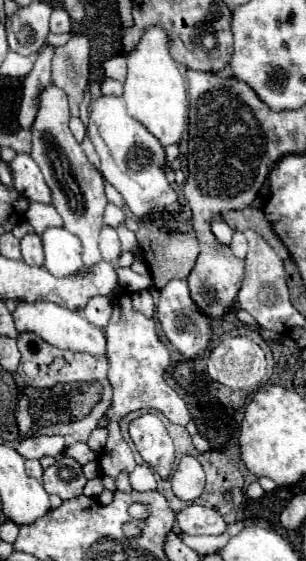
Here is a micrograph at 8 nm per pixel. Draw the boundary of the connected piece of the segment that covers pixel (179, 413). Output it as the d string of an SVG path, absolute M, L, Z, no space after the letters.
M124 293L116 299L116 311L112 311L110 323L106 327L106 357L108 357L108 381L112 385L112 405L106 411L108 419L108 441L100 453L100 467L102 473L116 477L120 471L132 471L136 467L132 449L128 443L124 443L120 435L120 419L132 411L138 409L156 409L164 411L164 417L170 423L186 425L190 421L190 413L186 409L186 403L178 397L178 393L168 387L162 373L170 365L170 351L164 345L164 341L156 333L156 321L144 317L140 311L134 311L130 293Z

